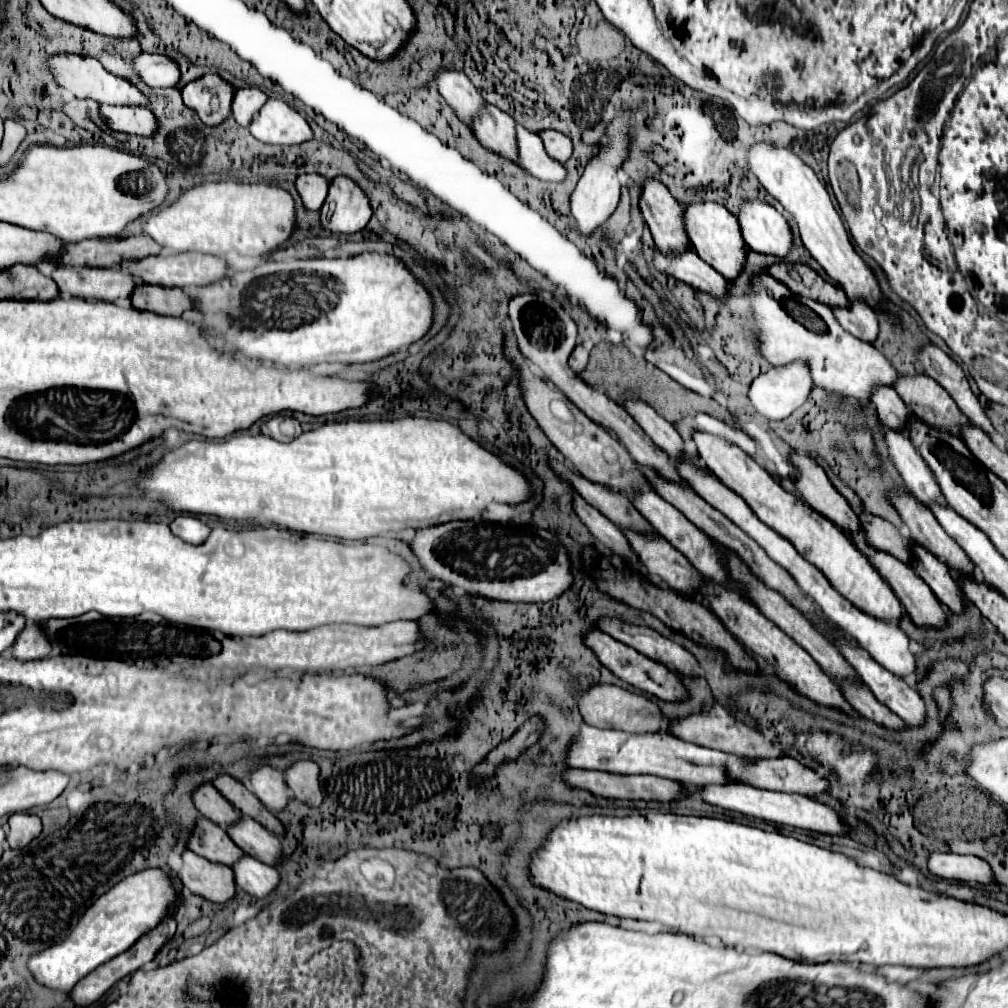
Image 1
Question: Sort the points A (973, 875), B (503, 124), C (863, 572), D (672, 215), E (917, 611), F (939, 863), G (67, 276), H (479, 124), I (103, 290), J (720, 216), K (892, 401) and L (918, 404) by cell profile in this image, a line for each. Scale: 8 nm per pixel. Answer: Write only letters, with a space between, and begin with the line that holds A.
A F
B H
C
D
E
G I
J
K
L

